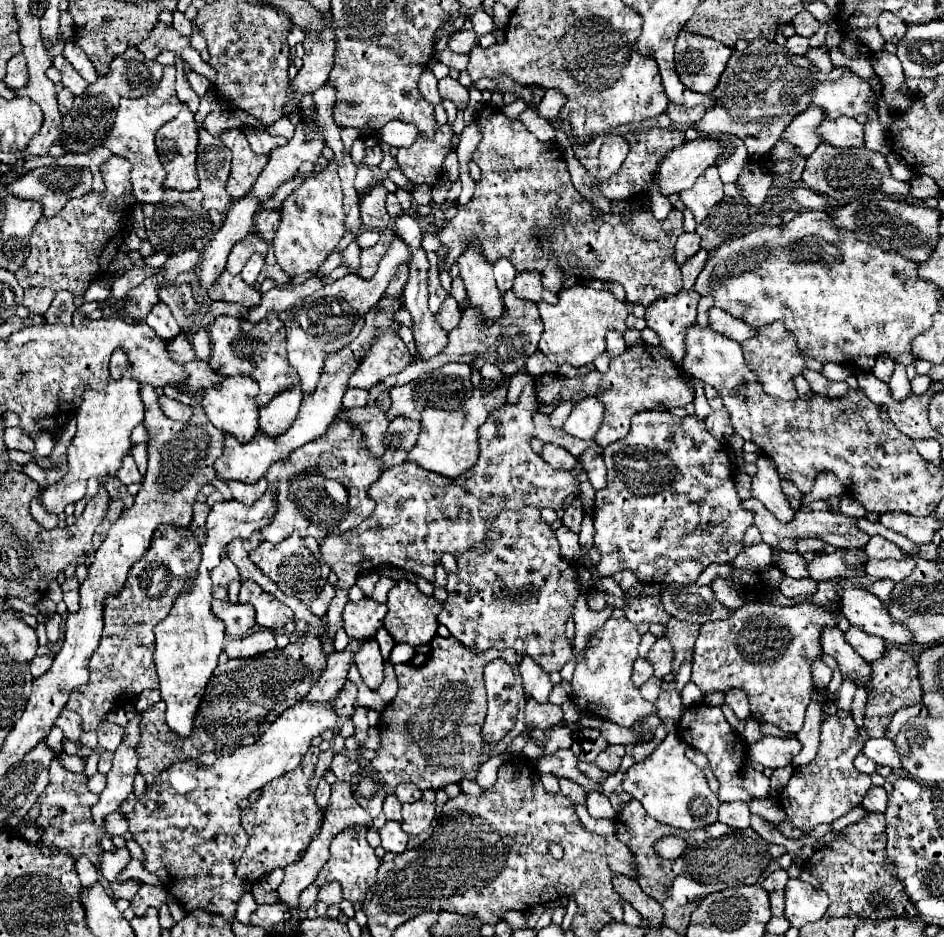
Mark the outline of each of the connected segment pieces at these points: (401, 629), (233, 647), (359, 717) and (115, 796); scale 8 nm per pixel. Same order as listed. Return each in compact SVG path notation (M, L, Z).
M398 581L388 591L386 601L388 613L386 613L386 631L394 637L396 643L408 643L408 645L424 645L430 643L438 629L438 613L442 611L442 603L438 603L434 597L426 597L418 591L418 587L412 581Z
M262 629L248 637L228 641L224 651L228 653L230 659L238 659L238 657L254 657L254 655L274 651L274 649L276 649L276 635L268 629Z
M354 705L354 715L352 715L352 721L356 725L356 733L354 737L360 741L360 745L364 743L366 735L368 735L368 707L362 707L362 705Z
M120 743L120 747L114 751L114 765L110 769L108 785L100 793L100 801L92 807L92 821L94 825L104 831L104 817L116 811L122 801L132 793L134 789L134 775L138 765L138 753L136 747L130 747L128 743Z

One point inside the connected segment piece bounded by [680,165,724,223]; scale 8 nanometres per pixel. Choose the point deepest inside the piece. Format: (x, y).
(707, 192)

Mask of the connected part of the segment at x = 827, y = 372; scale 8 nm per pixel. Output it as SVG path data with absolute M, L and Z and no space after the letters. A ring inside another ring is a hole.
M826 363L822 369L822 375L832 379L832 381L844 381L846 377L850 377L850 369L846 365L838 365L838 363Z

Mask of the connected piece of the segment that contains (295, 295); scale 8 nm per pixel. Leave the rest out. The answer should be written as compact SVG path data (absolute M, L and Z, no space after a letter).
M312 277L312 279L308 279L306 283L302 283L298 287L290 287L290 285L288 287L274 287L274 289L266 291L262 295L260 307L256 307L256 309L248 311L246 315L242 315L242 319L258 323L268 315L268 311L286 311L294 301L302 301L304 297L312 295L314 291L318 291L322 287L324 287L324 283L322 283L320 277L316 277L316 279Z

